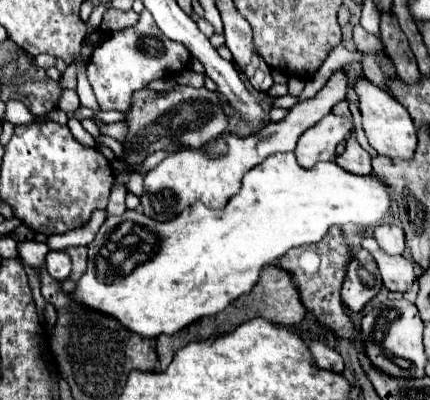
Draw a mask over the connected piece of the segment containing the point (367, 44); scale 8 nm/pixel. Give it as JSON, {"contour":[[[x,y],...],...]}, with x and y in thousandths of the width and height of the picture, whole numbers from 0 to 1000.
{"contour":[[[823,63],[823,108],[828,108],[828,123],[842,128],[842,133],[865,133],[865,138],[879,138],[888,133],[888,103],[870,88],[860,88],[856,78],[847,78],[837,63]]]}

